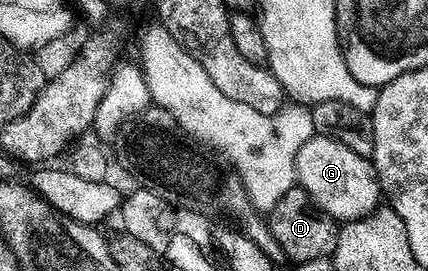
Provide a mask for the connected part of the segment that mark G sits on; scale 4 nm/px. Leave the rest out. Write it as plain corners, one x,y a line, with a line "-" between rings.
314,134
306,142
306,146
298,150
296,180
299,187
307,190
313,202
337,222
368,216
376,211
382,200
376,165
369,157
354,154
350,146
342,146
342,142
329,136

